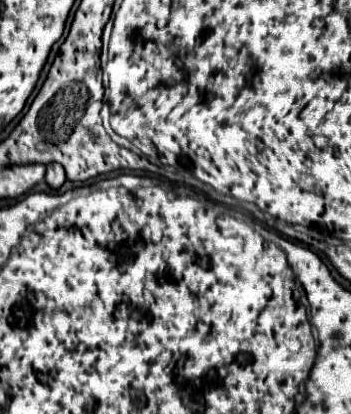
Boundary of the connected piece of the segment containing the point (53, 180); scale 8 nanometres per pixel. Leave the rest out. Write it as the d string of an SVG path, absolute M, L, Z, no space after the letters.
M49 163L47 165L47 175L45 175L45 181L53 187L53 189L59 189L63 183L65 183L65 169L63 165L59 163Z

